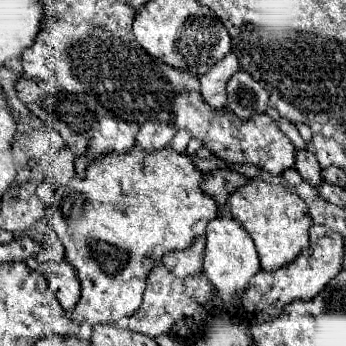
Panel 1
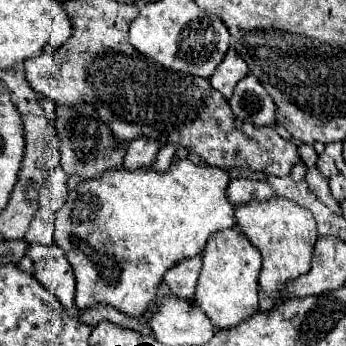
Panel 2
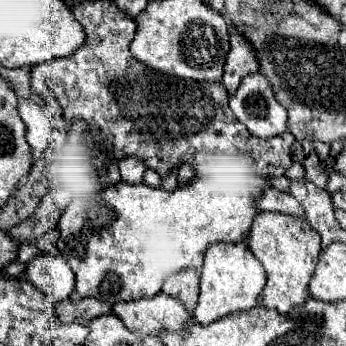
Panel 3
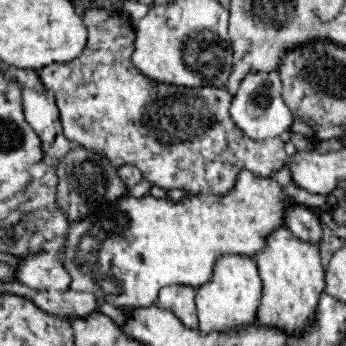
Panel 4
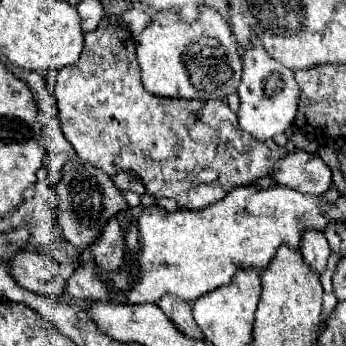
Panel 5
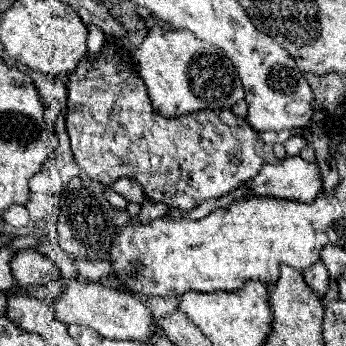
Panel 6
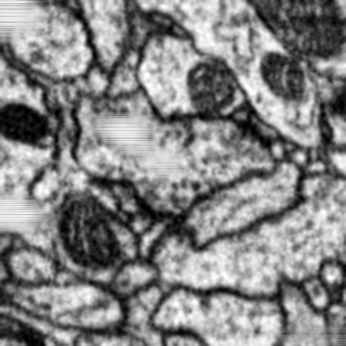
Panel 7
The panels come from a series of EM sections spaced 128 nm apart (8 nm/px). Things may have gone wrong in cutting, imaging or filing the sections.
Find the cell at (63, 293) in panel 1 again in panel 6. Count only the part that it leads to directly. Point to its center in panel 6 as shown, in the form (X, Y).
(29, 270)

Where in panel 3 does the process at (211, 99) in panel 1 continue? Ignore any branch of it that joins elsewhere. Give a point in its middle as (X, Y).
(242, 61)

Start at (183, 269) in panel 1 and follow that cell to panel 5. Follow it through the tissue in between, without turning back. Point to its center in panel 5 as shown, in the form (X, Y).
(180, 312)

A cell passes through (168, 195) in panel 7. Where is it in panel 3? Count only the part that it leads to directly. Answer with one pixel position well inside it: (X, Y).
(168, 122)

